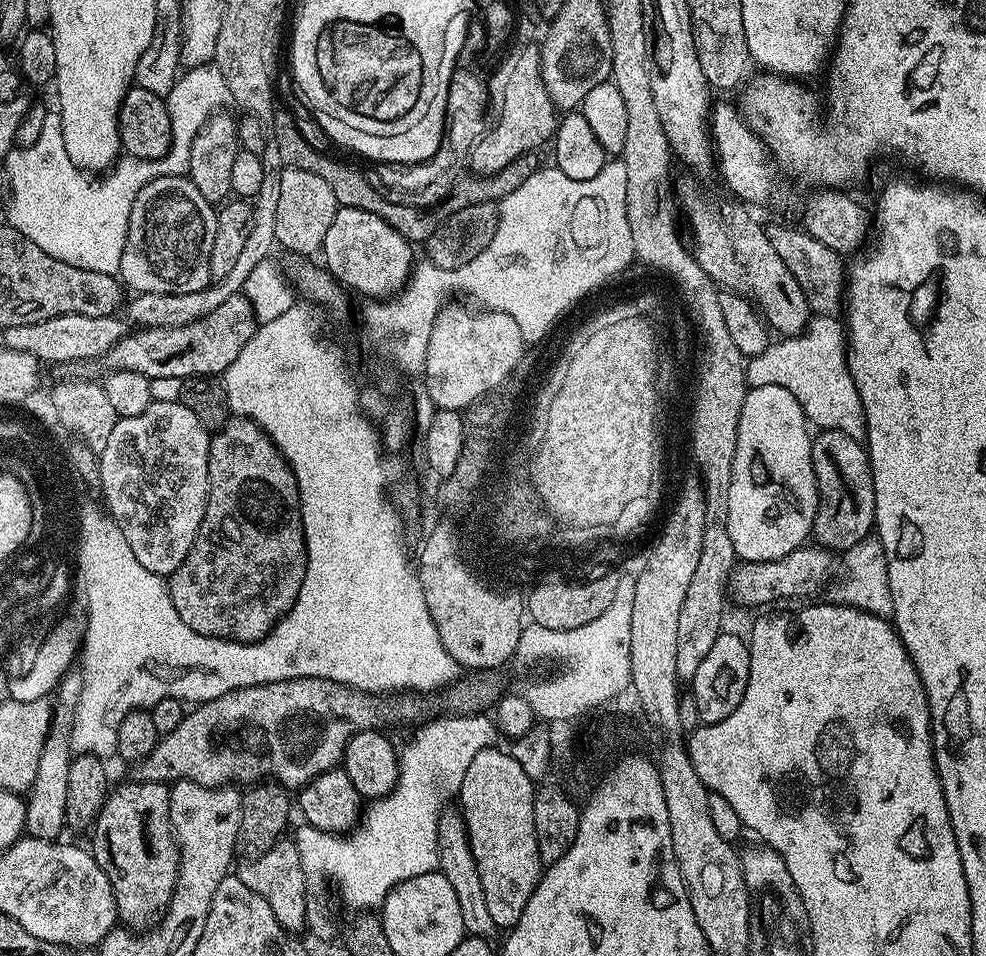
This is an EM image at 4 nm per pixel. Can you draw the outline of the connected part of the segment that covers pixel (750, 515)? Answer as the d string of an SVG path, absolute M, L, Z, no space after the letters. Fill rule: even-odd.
M776 385L749 387L742 402L742 414L738 418L738 438L728 503L730 542L734 542L734 550L741 561L770 562L774 558L786 558L786 554L795 548L805 547L811 537L818 494L812 465L812 436L808 430L809 420L789 390Z

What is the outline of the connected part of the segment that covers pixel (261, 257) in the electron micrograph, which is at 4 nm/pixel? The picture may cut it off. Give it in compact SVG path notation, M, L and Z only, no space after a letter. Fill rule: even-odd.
M254 204L254 226L251 227L250 238L246 238L245 248L238 254L232 270L220 281L213 281L201 291L191 291L189 294L174 294L173 292L143 292L135 295L127 303L127 319L136 323L137 327L161 328L162 326L180 326L196 321L210 314L215 307L222 306L227 299L239 295L246 284L251 271L260 262L269 259L272 248L276 246L275 219L278 218L278 208L268 208L268 204Z

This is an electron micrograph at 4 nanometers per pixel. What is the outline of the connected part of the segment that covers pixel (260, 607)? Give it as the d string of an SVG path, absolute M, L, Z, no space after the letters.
M243 418L229 419L224 427L212 436L210 442L208 501L202 518L202 526L194 538L194 546L190 546L190 554L186 554L182 566L178 566L178 570L174 570L166 580L170 602L174 602L174 610L178 610L178 618L182 618L182 622L186 622L186 626L190 626L190 630L194 630L203 636L213 636L223 640L237 640L247 644L255 640L261 640L294 606L294 602L298 598L298 590L302 586L307 561L308 548L304 544L304 527L300 517L300 491L292 473L292 467L284 461L284 456L274 446L274 442L254 421Z

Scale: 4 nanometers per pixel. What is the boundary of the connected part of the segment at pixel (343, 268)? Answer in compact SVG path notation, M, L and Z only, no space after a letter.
M337 207L334 222L330 222L330 230L326 230L322 264L337 285L368 296L364 298L387 298L399 292L412 275L414 261L408 243L409 237L403 236L399 228L390 226L378 214Z

